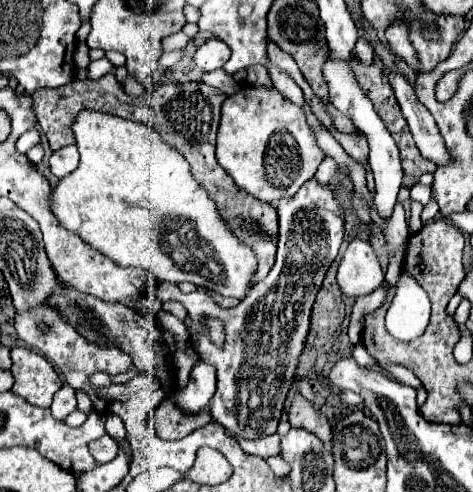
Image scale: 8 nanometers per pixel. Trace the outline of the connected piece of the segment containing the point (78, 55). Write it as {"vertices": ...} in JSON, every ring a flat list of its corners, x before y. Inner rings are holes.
{"vertices":[[78,44,76,52,74,52,74,62,76,62,76,66,80,66,80,68,86,68,86,66,90,64,88,50,90,50,90,48,88,48,86,44]]}

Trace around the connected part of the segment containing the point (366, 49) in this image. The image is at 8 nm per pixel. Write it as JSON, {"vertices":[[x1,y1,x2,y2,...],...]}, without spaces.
{"vertices":[[362,37,358,39,354,50,356,56,358,56,364,64,371,64,373,62,373,48,365,38]]}

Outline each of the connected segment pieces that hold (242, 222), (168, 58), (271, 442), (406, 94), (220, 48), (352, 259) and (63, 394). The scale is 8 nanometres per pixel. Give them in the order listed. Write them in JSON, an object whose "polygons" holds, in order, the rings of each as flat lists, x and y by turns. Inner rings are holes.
{"polygons":[[[114,72,104,74,100,80,72,80,64,88,42,88,34,92,32,96,32,112,48,136,50,148,58,150,62,146,75,143,75,137,71,126,78,112,84,108,92,108,98,112,116,114,126,120,144,122,150,128,156,128,160,132,160,138,170,146,176,148,190,164,190,172,196,178,196,182,208,192,208,196,214,200,220,218,228,222,228,228,232,228,232,234,238,236,240,244,252,248,258,268,252,276,252,284,266,278,272,270,274,258,276,258,276,244,278,244,278,216,276,206,268,202,260,202,252,198,248,192,240,190,234,180,224,172,224,168,216,162,214,146,216,146,216,130,220,122,220,106,224,102,226,94,218,88,206,86,202,82,188,82,188,84,176,84,176,82,160,82,156,88,150,90,146,100,128,96,124,90,118,90,118,80,114,78]],[[175,50,168,53,163,53,159,59,159,64,166,68,175,66,183,57,183,50]],[[278,434,272,436,262,436,260,440,240,440,234,436,234,440,240,444,240,448,248,454,266,458,266,456,278,456,280,454,280,438]],[[398,74,390,76,390,82,420,154,434,164,450,164,452,156,444,144,444,138,440,136,432,114,416,100,412,84]],[[208,38,194,52,194,64,204,68,206,72,212,72,222,68,228,62,228,56,230,56,230,48,224,42,220,42,218,38]],[[352,240,338,268,338,286,342,296,360,298,374,292,384,280,376,250,364,240]],[[64,384,64,386,56,392,50,410,52,410,52,416,58,418,58,420,64,420,70,412,76,410,76,394,74,394,74,390,72,390,68,384]]]}

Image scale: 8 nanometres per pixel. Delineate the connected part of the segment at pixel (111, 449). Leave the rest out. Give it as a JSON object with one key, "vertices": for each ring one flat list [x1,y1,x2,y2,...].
{"vertices":[[104,434,102,438,90,442,90,452,96,464,104,464,104,462,110,462,118,454,118,444,108,434]]}

